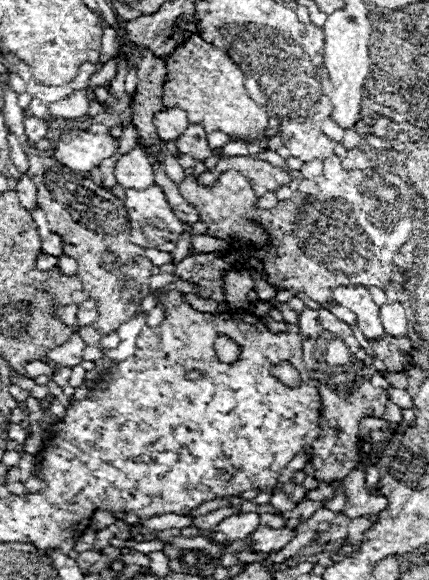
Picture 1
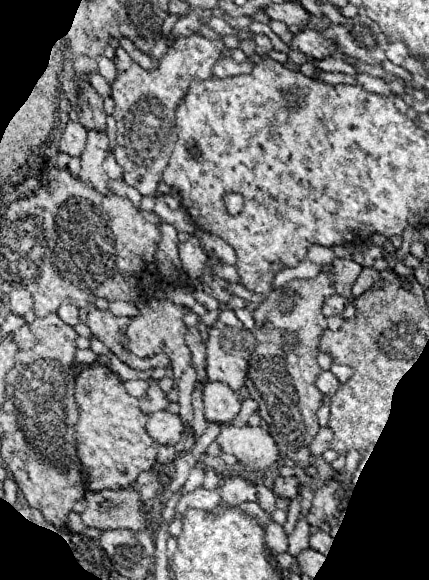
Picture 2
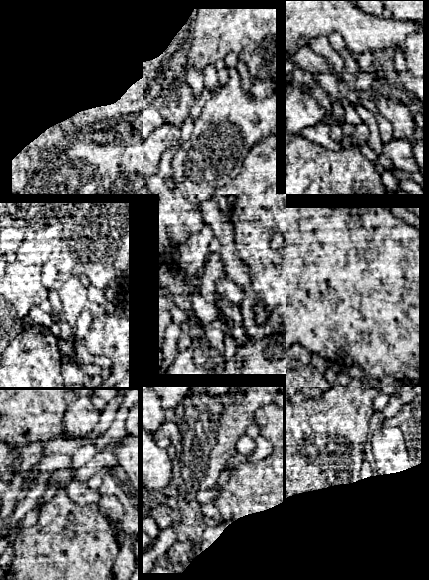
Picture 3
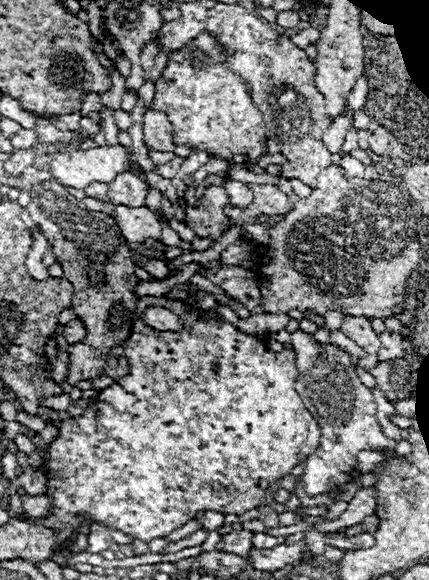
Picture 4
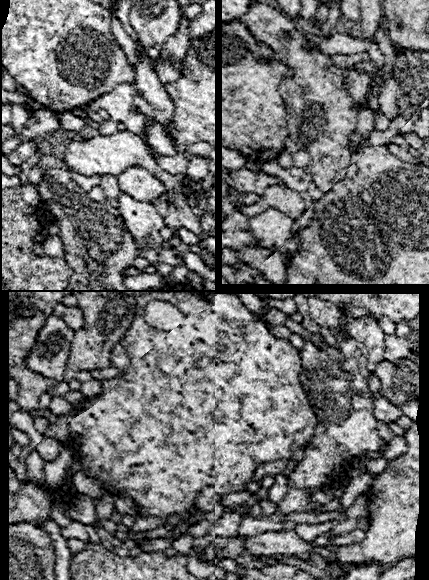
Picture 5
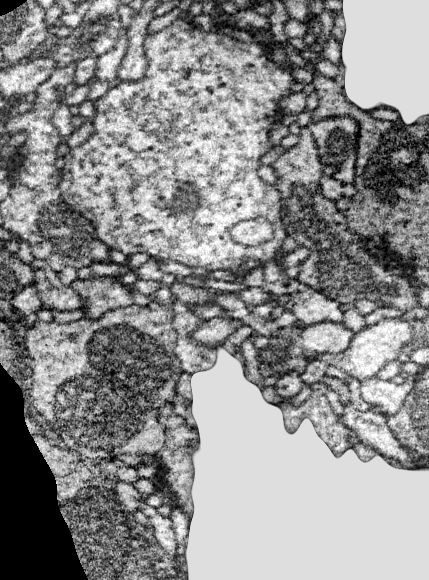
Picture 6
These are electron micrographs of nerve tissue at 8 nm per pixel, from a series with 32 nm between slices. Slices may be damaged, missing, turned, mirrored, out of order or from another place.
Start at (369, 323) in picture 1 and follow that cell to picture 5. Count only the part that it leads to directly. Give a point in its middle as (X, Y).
(366, 330)

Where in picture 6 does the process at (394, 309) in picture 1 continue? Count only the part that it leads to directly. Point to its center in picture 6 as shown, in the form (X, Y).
(27, 301)

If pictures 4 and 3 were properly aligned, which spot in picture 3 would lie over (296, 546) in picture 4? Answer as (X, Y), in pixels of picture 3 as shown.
(373, 98)

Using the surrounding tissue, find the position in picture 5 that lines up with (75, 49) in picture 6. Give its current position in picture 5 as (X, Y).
(231, 545)

